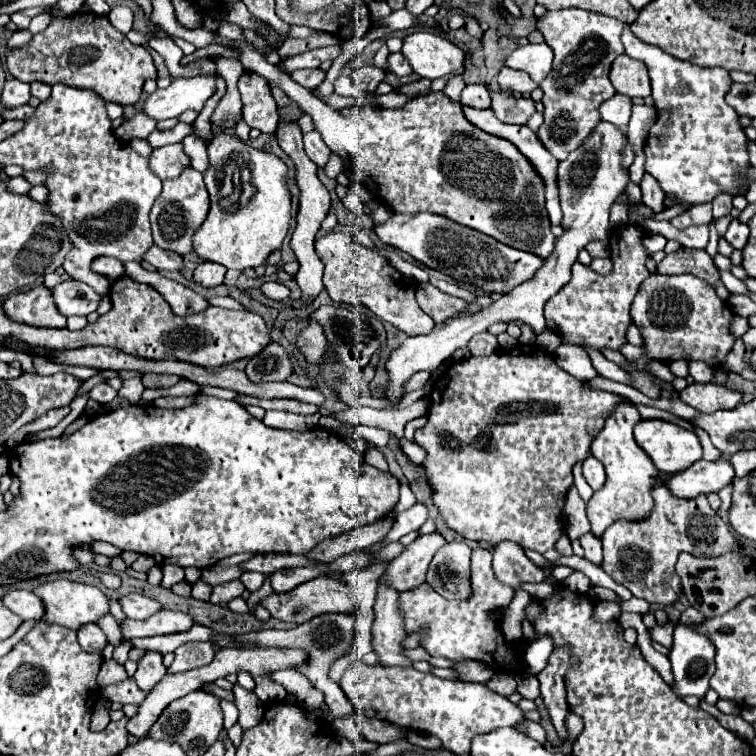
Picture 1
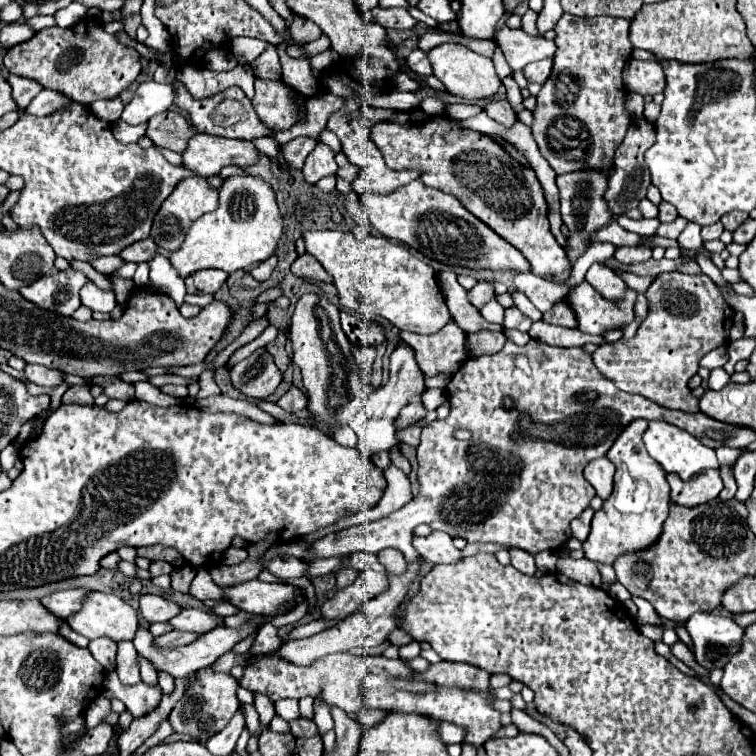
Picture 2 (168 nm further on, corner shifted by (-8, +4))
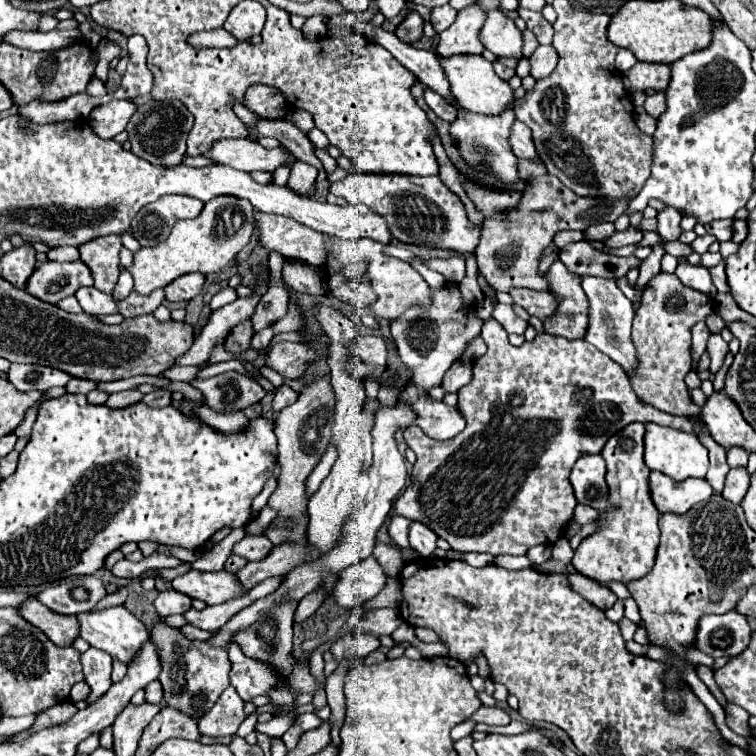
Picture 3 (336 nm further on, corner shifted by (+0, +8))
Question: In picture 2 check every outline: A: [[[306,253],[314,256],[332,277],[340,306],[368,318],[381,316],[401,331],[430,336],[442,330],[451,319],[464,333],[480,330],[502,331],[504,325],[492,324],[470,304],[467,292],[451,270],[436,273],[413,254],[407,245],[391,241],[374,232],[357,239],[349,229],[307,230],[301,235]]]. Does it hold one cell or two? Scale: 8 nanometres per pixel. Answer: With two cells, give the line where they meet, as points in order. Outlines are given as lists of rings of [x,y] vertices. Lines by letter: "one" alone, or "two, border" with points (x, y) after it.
A: two, border (437, 273), (436, 280), (451, 318)

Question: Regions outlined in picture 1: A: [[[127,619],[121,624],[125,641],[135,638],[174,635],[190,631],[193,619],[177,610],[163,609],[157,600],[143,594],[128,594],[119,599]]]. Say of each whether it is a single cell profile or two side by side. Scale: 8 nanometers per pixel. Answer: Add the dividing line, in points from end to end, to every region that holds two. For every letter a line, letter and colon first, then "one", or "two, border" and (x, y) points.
A: two, border (162, 609), (144, 619), (127, 619)

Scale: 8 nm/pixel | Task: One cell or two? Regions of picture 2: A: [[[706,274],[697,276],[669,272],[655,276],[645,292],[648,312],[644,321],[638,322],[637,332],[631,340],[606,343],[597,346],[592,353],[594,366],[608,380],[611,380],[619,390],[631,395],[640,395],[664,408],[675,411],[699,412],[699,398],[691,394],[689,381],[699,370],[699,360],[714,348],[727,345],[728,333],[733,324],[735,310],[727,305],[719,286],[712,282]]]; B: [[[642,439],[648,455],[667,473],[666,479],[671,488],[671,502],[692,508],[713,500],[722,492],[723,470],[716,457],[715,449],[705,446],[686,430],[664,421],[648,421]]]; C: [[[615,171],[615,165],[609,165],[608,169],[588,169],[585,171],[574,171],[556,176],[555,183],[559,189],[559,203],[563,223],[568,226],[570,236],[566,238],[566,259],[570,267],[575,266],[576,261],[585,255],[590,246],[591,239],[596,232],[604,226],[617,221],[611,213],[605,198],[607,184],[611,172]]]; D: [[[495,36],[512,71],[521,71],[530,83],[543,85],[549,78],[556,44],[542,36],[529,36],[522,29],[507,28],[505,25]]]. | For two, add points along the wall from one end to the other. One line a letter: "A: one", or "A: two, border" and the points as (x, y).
A: one
B: two, border (721, 468), (708, 468), (699, 471), (687, 479), (683, 479), (673, 472), (667, 473)
C: one
D: two, border (552, 59), (546, 58), (530, 62), (522, 70)

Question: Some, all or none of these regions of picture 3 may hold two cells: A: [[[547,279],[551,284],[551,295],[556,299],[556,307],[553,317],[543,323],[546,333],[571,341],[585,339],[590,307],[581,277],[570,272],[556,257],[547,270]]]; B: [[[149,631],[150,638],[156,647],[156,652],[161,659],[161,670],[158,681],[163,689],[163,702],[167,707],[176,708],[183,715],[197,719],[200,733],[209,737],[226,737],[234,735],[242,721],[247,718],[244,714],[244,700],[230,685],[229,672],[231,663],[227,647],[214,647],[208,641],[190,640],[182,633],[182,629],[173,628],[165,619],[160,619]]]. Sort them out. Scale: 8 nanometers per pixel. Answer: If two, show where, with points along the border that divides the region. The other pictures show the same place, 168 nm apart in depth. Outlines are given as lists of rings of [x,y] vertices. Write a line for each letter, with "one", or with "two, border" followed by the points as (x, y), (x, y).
A: one
B: two, border (229, 684), (217, 697), (213, 705), (197, 719)

